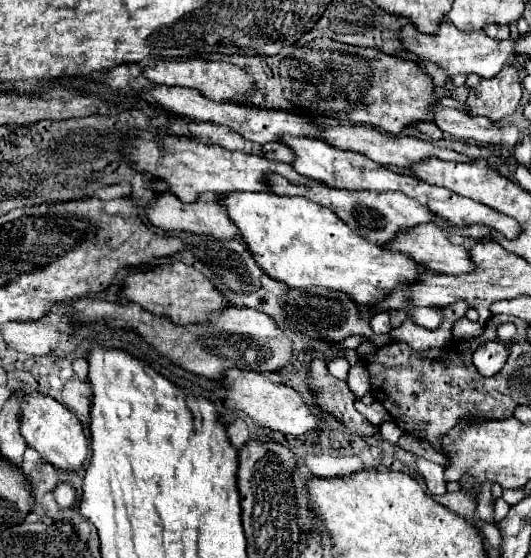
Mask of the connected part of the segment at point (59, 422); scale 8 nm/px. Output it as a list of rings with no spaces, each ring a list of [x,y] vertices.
[[[30,392],[22,402],[22,436],[26,438],[28,446],[34,448],[46,462],[54,464],[56,468],[78,472],[84,462],[88,460],[88,440],[84,436],[80,420],[54,398]]]

